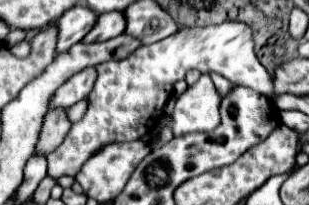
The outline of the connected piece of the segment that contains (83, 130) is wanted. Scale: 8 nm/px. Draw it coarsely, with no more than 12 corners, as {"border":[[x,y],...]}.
{"border":[[242,21],[178,27],[98,65],[86,115],[48,159],[76,175],[136,141],[190,69],[270,95]]}

